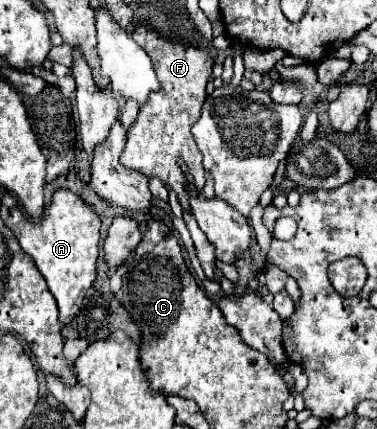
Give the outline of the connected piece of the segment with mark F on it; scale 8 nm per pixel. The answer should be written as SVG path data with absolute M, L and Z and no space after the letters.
M136 28L134 40L146 50L150 60L154 62L160 90L148 96L134 126L130 128L126 148L120 156L120 164L138 170L148 178L162 180L168 190L176 192L182 208L190 212L186 194L186 174L182 172L178 158L181 158L189 168L194 185L202 188L206 182L202 155L198 152L196 140L190 130L196 124L206 102L206 82L212 74L212 56L198 46L182 46L178 42L164 40L156 32L150 32L146 28Z

